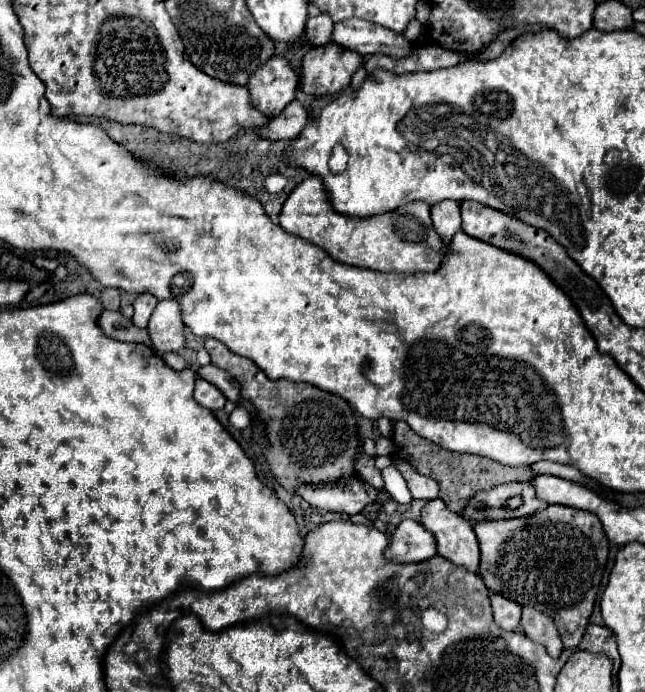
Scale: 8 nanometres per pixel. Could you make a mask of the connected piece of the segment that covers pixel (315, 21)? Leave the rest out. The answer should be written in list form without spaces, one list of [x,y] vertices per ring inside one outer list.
[[[319,15],[319,17],[311,17],[307,23],[307,39],[311,45],[319,47],[319,45],[327,45],[331,41],[331,33],[333,33],[333,21],[329,19],[329,15]]]

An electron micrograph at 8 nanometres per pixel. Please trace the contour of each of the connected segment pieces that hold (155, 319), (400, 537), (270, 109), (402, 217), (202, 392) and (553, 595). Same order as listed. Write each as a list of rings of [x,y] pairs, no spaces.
[[[159,301],[151,315],[147,333],[157,355],[165,357],[165,353],[179,353],[187,343],[179,301]]]
[[[405,519],[391,531],[387,557],[395,563],[419,563],[437,555],[435,537],[421,523]]]
[[[271,57],[249,79],[251,103],[267,117],[279,115],[293,99],[299,87],[299,75],[285,57]]]
[[[311,175],[307,177],[301,185],[297,185],[287,201],[283,203],[281,215],[279,215],[279,225],[289,233],[289,235],[299,235],[301,239],[311,241],[313,245],[321,247],[329,257],[335,261],[353,265],[353,267],[365,267],[365,269],[377,269],[377,271],[397,271],[397,273],[431,273],[443,263],[443,245],[439,241],[439,235],[435,233],[429,217],[429,205],[425,201],[413,201],[411,205],[403,205],[399,209],[393,209],[391,213],[381,213],[381,215],[371,215],[367,219],[359,217],[349,217],[341,215],[333,209],[327,189],[321,177]]]
[[[199,377],[195,383],[195,401],[211,411],[217,411],[217,409],[223,409],[227,399],[223,397],[223,393],[215,385],[211,385],[209,381]]]
[[[549,505],[545,511],[535,513],[531,517],[473,523],[473,529],[481,547],[479,575],[483,577],[487,589],[493,593],[497,593],[499,589],[503,597],[519,605],[535,607],[537,611],[549,615],[559,629],[563,647],[575,649],[585,633],[585,625],[589,623],[589,615],[593,611],[609,555],[609,541],[603,533],[599,517],[595,517],[589,511],[581,511],[573,507]]]

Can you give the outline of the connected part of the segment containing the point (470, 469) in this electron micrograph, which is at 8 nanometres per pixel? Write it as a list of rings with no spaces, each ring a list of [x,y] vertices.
[[[395,421],[393,443],[395,443],[393,455],[409,461],[411,465],[415,465],[421,475],[435,479],[441,487],[439,497],[455,513],[461,513],[465,501],[481,489],[491,489],[491,487],[495,487],[499,483],[507,483],[507,481],[531,481],[533,479],[533,473],[529,471],[529,467],[505,467],[505,465],[499,465],[497,461],[491,461],[487,457],[441,449],[433,441],[427,441],[427,439],[415,435],[413,429],[405,421]]]

